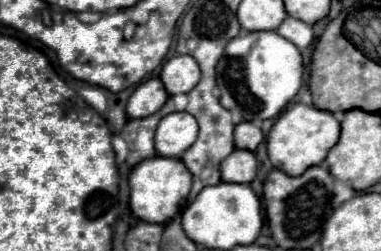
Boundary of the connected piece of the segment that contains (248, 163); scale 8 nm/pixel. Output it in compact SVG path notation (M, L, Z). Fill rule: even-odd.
M235 149L221 163L221 177L227 183L251 183L257 173L257 159L251 151Z

